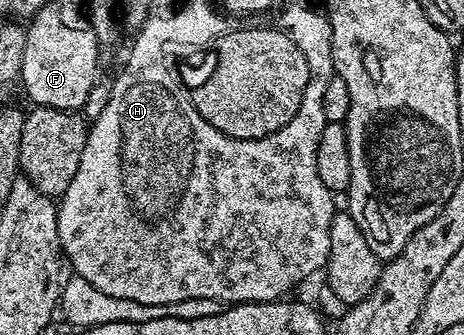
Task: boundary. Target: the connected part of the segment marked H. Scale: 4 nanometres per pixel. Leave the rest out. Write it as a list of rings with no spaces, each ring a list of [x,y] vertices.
[[[325,23],[321,26],[321,43],[309,43],[309,39],[301,39],[303,41],[303,47],[317,47],[317,49],[303,49],[305,59],[308,60],[309,65],[309,79],[308,85],[305,86],[304,96],[301,97],[300,108],[297,109],[296,115],[288,124],[285,124],[283,128],[277,129],[276,132],[269,133],[268,136],[263,136],[260,139],[255,140],[239,140],[234,139],[231,136],[227,136],[223,132],[219,132],[217,128],[214,128],[209,121],[205,121],[201,113],[194,108],[193,101],[191,100],[191,92],[183,95],[187,87],[182,91],[175,91],[175,83],[171,83],[171,79],[167,79],[167,75],[163,75],[163,79],[147,79],[147,83],[143,83],[143,87],[151,87],[151,91],[139,91],[139,83],[135,83],[135,71],[139,71],[139,67],[143,67],[143,71],[147,71],[147,75],[155,75],[155,67],[167,67],[167,64],[171,60],[165,60],[164,63],[151,63],[151,59],[143,59],[143,63],[139,63],[139,59],[125,59],[122,64],[123,72],[116,77],[115,83],[110,84],[111,96],[109,97],[109,105],[105,105],[104,111],[101,112],[101,117],[97,117],[90,124],[87,132],[87,144],[85,145],[84,153],[81,155],[80,165],[77,168],[77,173],[73,176],[73,181],[70,181],[69,187],[65,189],[63,195],[57,203],[57,233],[59,234],[59,245],[62,254],[71,262],[71,271],[76,275],[85,277],[85,281],[89,281],[89,285],[93,285],[93,289],[101,289],[101,293],[109,293],[109,297],[125,297],[131,301],[141,301],[141,305],[157,305],[158,307],[164,307],[170,303],[176,303],[177,301],[189,301],[190,299],[212,299],[216,305],[234,305],[236,303],[274,303],[282,300],[291,290],[294,289],[298,283],[306,281],[310,275],[315,275],[324,270],[327,265],[327,258],[329,257],[329,229],[331,228],[331,222],[333,217],[337,213],[337,207],[335,207],[336,196],[325,185],[325,181],[321,181],[320,174],[317,173],[317,141],[321,137],[321,133],[327,127],[325,121],[325,89],[329,86],[331,76],[335,74],[335,66],[333,65],[333,57],[331,56],[331,33],[328,24]]]

